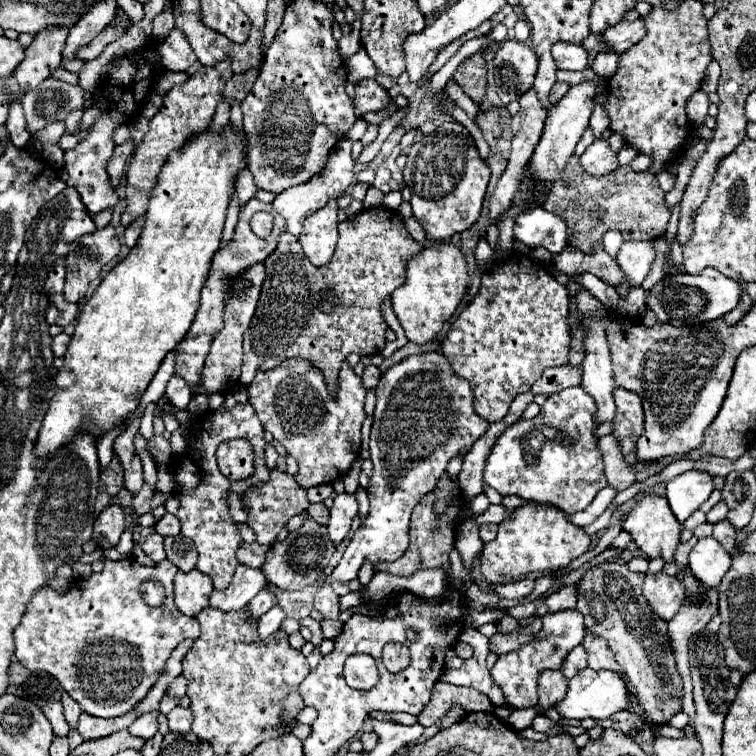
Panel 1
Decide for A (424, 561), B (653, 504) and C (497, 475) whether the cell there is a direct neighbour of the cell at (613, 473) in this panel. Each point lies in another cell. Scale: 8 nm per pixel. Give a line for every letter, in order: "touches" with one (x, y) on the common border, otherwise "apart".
A: apart
B: apart
C: touches (603, 461)

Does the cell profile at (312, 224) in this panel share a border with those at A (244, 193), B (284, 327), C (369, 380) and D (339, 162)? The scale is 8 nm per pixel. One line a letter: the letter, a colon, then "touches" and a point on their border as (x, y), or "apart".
A: apart
B: touches (310, 260)
C: apart
D: touches (313, 213)

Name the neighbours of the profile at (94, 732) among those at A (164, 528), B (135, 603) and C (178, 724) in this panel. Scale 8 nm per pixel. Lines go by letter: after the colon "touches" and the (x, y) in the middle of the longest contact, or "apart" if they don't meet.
A: apart
B: touches (105, 717)
C: apart

